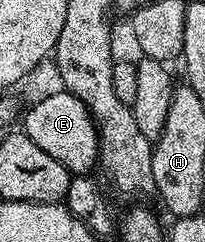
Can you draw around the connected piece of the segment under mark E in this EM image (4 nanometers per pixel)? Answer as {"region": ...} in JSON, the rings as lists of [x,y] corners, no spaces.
{"region":[[[68,90],[59,92],[58,95],[50,96],[47,100],[30,105],[23,114],[23,133],[43,152],[48,152],[50,156],[55,156],[59,164],[63,164],[69,169],[70,175],[85,176],[90,173],[89,170],[98,165],[97,156],[97,126],[93,122],[89,109],[74,94]]]}

